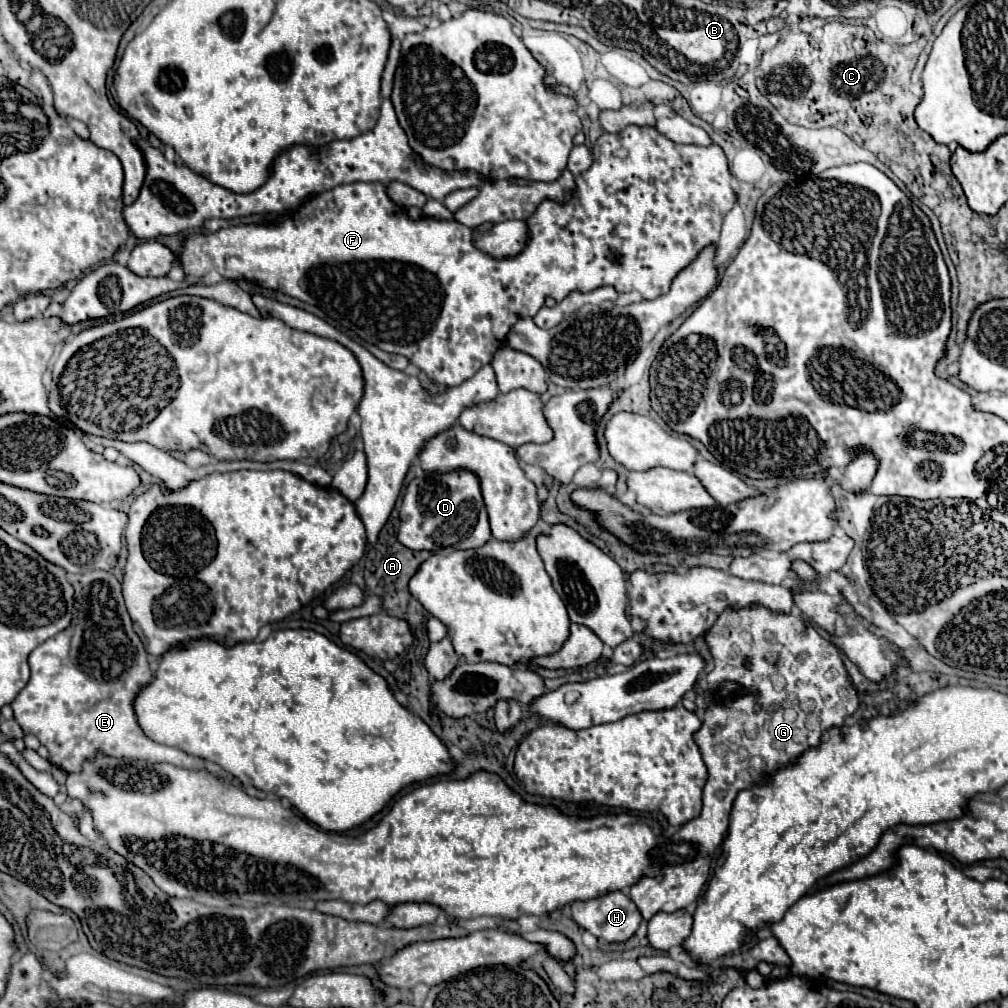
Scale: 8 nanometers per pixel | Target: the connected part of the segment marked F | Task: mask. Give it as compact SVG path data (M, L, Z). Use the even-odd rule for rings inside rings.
M627 126L625 130L617 132L617 134L601 134L597 138L597 142L591 148L593 152L593 166L589 170L585 170L583 174L577 176L577 188L573 191L573 196L569 202L559 204L551 198L545 198L537 210L525 220L527 222L527 244L525 248L517 254L517 256L509 256L509 258L493 258L485 252L481 252L479 248L473 246L471 240L471 232L467 226L455 222L455 220L437 220L437 218L421 217L419 220L411 220L407 216L407 212L399 206L395 206L395 202L391 202L391 198L385 192L385 186L381 182L353 182L353 184L343 184L337 186L333 190L327 190L323 194L319 194L317 198L311 198L307 204L303 204L299 208L299 216L297 212L287 216L285 222L281 224L241 224L241 226L229 226L223 228L219 232L213 234L191 234L189 240L183 246L183 252L179 256L181 266L187 274L187 278L203 278L209 270L217 270L223 278L245 278L251 282L257 282L265 288L271 290L279 290L285 292L293 298L299 298L307 304L315 304L321 310L325 310L329 316L333 316L333 320L337 324L341 324L347 330L353 330L361 340L375 344L377 348L385 350L385 352L393 352L393 354L401 354L405 358L409 358L421 372L425 372L427 376L433 378L435 384L445 384L445 386L459 386L461 382L465 382L467 378L471 378L479 368L483 368L485 364L491 362L491 358L495 356L495 350L499 350L499 346L503 346L507 332L511 330L511 326L519 320L519 318L527 318L527 316L535 316L539 308L543 308L545 298L551 296L557 302L561 302L563 298L567 298L567 294L571 292L591 292L599 286L613 286L617 292L633 292L637 290L645 300L653 300L661 294L667 294L675 274L679 274L679 270L687 268L705 246L715 246L719 242L719 230L723 224L723 218L727 216L727 212L733 208L735 204L735 192L731 190L731 174L727 170L727 158L725 152L721 150L721 146L711 144L711 146L689 146L689 144L677 144L671 142L669 138L661 136L653 126ZM625 150L627 156L619 158L617 152Z

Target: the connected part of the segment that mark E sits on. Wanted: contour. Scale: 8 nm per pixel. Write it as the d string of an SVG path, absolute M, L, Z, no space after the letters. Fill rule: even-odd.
M93 570L79 578L79 582L75 584L73 624L70 624L66 630L73 631L73 634L61 632L31 652L28 658L29 667L31 666L29 682L19 692L19 696L11 702L15 720L21 724L25 734L29 734L29 732L35 734L39 738L39 742L43 746L47 746L51 764L63 768L65 772L79 772L79 770L83 770L83 762L87 758L95 758L95 754L103 752L113 758L169 762L179 768L207 770L203 758L191 756L179 748L169 748L165 744L159 744L159 742L153 742L151 738L147 738L135 718L135 708L133 708L135 694L139 694L139 690L143 690L143 686L147 686L147 682L151 682L151 668L147 662L143 642L135 634L135 630L131 626L131 618L125 610L121 584L111 572Z

